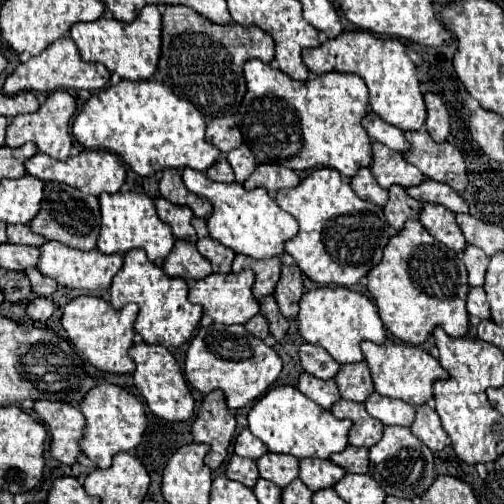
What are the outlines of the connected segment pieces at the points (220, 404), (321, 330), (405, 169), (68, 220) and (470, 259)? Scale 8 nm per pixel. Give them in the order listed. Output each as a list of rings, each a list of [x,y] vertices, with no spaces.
[[[213,390],[203,398],[191,432],[197,444],[211,446],[211,452],[207,454],[205,464],[211,470],[219,468],[227,458],[229,444],[235,434],[235,416],[229,412],[223,392]]]
[[[323,286],[309,290],[303,294],[299,302],[301,310],[297,316],[299,334],[309,342],[323,346],[339,364],[355,364],[363,360],[361,342],[371,340],[375,344],[383,344],[387,332],[379,318],[377,306],[365,294],[341,288],[341,286]]]
[[[373,142],[371,172],[375,174],[379,186],[385,190],[389,190],[389,186],[393,186],[393,184],[411,188],[411,186],[419,186],[421,182],[425,182],[425,176],[413,164],[409,164],[403,158],[403,154],[395,152],[379,142]]]
[[[49,182],[45,186],[43,196],[43,210],[39,212],[39,218],[29,224],[35,234],[41,234],[45,240],[57,240],[77,250],[91,250],[97,246],[99,228],[101,228],[101,212],[99,212],[99,200],[91,194],[83,194],[67,184]]]
[[[469,246],[467,252],[463,252],[463,262],[465,262],[467,272],[469,272],[469,286],[483,286],[489,256],[483,250]]]

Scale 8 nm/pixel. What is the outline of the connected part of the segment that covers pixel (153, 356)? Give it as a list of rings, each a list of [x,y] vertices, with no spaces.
[[[139,344],[139,346],[131,346],[129,350],[131,358],[137,364],[137,370],[133,374],[135,378],[135,386],[141,392],[141,396],[145,398],[149,410],[165,420],[189,420],[195,412],[195,400],[191,396],[191,390],[183,378],[183,372],[175,360],[175,356],[163,348],[163,346],[151,346],[151,344]]]

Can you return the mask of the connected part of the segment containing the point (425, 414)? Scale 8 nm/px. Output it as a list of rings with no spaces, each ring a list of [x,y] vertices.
[[[427,404],[417,406],[417,418],[411,426],[411,432],[425,442],[433,452],[443,450],[449,444],[449,436],[441,426],[439,416],[435,414],[435,410],[431,410]]]

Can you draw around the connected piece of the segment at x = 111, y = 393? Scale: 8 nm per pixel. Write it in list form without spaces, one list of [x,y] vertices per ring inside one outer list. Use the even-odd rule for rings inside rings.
[[[107,382],[97,384],[95,390],[91,390],[87,398],[83,398],[81,412],[87,418],[87,428],[85,428],[85,438],[81,442],[81,448],[83,454],[93,462],[97,462],[99,468],[111,466],[113,456],[117,452],[135,450],[141,444],[143,434],[147,430],[147,416],[145,416],[143,402],[137,396],[129,394],[127,390]]]

